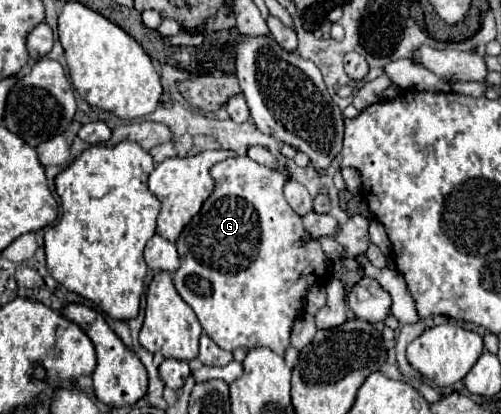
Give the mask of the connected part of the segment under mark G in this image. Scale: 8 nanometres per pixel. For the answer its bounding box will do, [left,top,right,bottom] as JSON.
[173,157,329,355]

